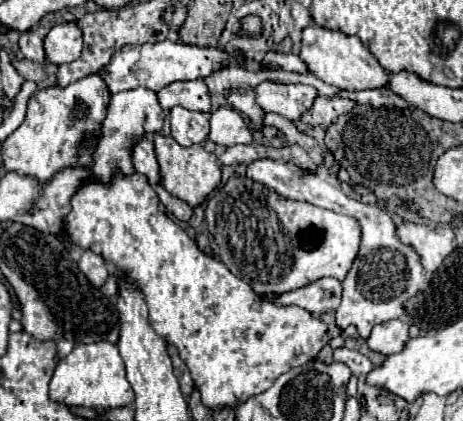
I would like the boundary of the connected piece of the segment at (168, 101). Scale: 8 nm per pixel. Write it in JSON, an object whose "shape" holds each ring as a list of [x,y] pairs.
{"shape":[[[204,80],[194,82],[174,82],[158,92],[158,100],[162,110],[172,110],[174,106],[182,106],[192,112],[212,112],[212,100],[208,94],[208,86]]]}

